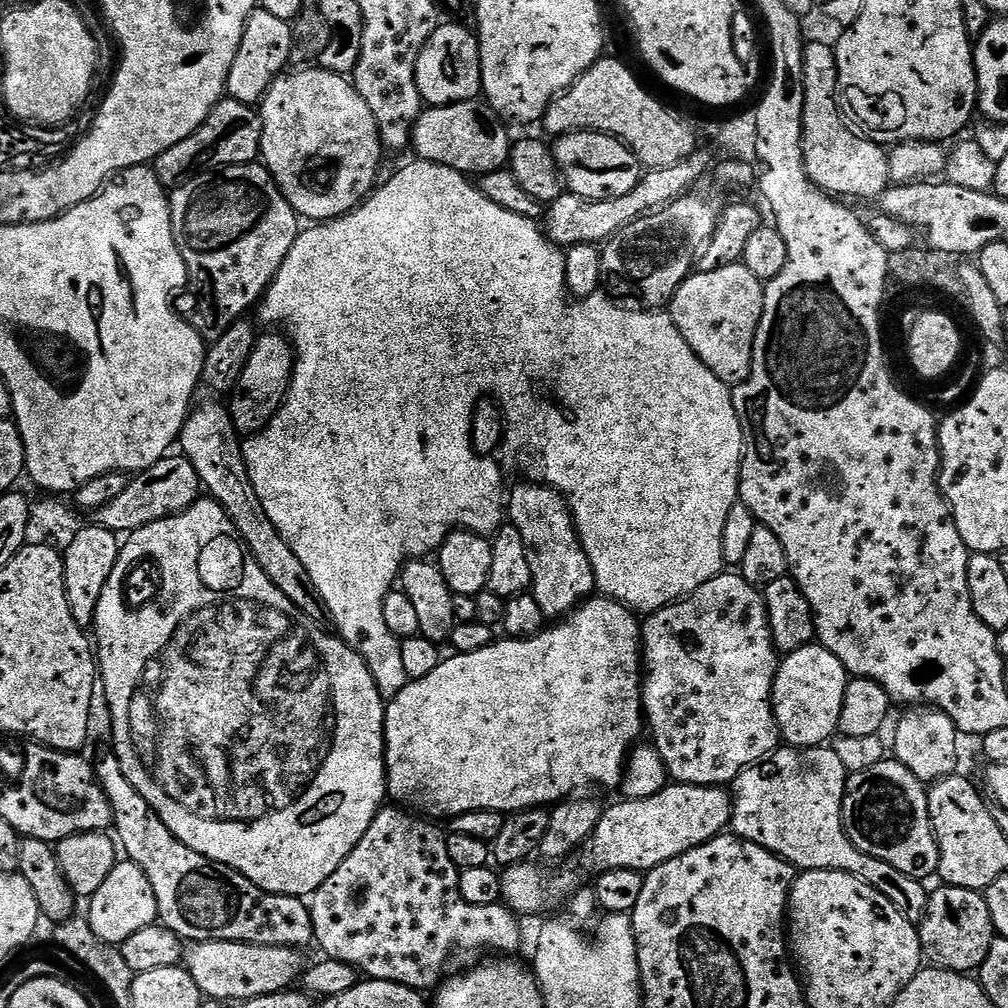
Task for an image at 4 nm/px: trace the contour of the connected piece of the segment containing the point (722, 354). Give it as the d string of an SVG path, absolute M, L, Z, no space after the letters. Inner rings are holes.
M743 262L722 270L693 271L676 288L670 315L694 354L720 381L729 386L744 383L752 369L754 338L762 318L765 285Z

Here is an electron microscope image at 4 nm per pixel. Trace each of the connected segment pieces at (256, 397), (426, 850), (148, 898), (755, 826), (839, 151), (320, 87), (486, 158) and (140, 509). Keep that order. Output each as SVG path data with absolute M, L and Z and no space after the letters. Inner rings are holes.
M283 334L276 335L261 335L257 339L250 354L250 362L246 362L246 370L242 370L234 395L231 397L233 400L232 404L230 403L230 413L236 431L240 434L255 434L262 431L284 404L284 396L288 393L292 381L294 353L288 337Z
M399 806L381 808L379 814L374 818L374 822L370 822L370 830L366 830L366 834L362 834L362 842L358 842L358 846L354 846L354 850L342 862L342 866L338 866L338 870L334 870L334 874L330 874L330 878L326 878L324 885L317 892L313 892L310 897L314 944L315 947L318 946L324 951L321 953L327 959L346 962L350 967L356 969L361 977L370 980L398 982L402 986L410 986L417 990L432 990L445 979L446 973L443 972L444 963L455 952L464 960L478 955L479 952L488 952L484 954L516 954L512 952L516 952L520 948L519 922L521 923L517 913L500 902L492 905L476 906L471 905L470 902L466 902L465 898L462 898L462 893L459 889L461 871L454 866L454 862L450 862L450 850L448 849L445 833L440 833L435 827L439 828L431 819L419 814L413 814L411 811Z
M131 862L116 863L114 870L110 870L110 878L98 886L87 904L86 919L90 930L107 944L122 945L130 934L138 934L138 930L146 930L146 926L158 920L158 898L154 898L154 886L150 886L150 878L146 878L144 871Z
M791 746L777 747L771 756L763 762L754 764L744 772L739 772L730 785L730 828L741 840L749 840L762 846L767 852L788 861L797 870L809 872L845 872L866 886L874 886L878 894L890 898L896 909L906 919L918 922L924 916L930 895L929 889L910 874L902 874L902 870L894 870L894 866L886 866L886 862L870 858L862 854L850 842L844 833L844 788L848 785L849 769L844 769L838 753L832 746L818 748L794 748Z
M831 43L804 45L804 170L816 187L833 198L857 196L860 200L875 201L890 187L889 153L867 136L860 135L846 123L838 99L838 62Z
M308 66L303 70L292 71L282 74L273 82L259 105L260 121L264 124L262 126L262 146L260 147L259 159L272 176L272 181L280 188L286 202L290 202L290 206L296 212L297 217L303 218L305 221L308 219L308 222L337 220L337 218L346 215L348 212L356 211L377 187L378 179L376 180L376 175L380 172L380 152L382 153L378 126L374 122L374 114L370 114L370 106L366 106L362 94L358 94L355 83L351 79L342 77L336 72L327 72L326 69L319 66Z
M463 100L457 104L428 106L421 111L412 128L411 147L421 160L450 166L472 178L503 169L508 163L508 153L513 141L508 140L505 121L501 120L487 103Z
M169 454L150 466L144 472L135 473L129 479L126 490L118 494L106 506L95 509L95 523L117 534L131 534L150 522L162 522L171 516L178 516L194 501L201 499L202 487L194 466L181 454Z

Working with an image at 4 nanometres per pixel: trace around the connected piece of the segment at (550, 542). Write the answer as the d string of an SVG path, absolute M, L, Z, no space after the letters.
M540 482L518 484L506 496L506 520L518 530L530 562L530 594L546 618L563 618L593 595L596 588L590 558L576 533L568 501L558 491Z

